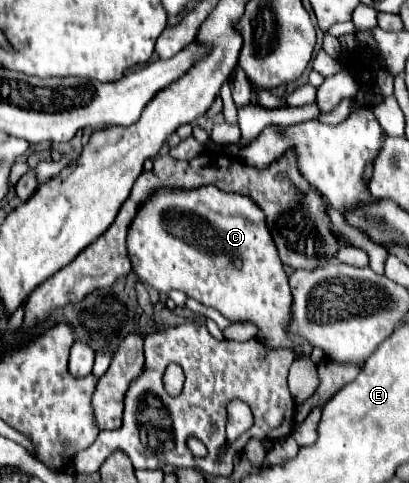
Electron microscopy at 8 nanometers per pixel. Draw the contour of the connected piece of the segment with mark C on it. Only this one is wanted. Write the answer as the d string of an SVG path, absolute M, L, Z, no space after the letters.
M214 185L198 187L192 191L182 189L158 189L154 197L142 205L138 211L130 233L128 233L128 253L132 259L132 271L142 283L148 283L160 293L178 289L198 303L220 311L232 323L252 323L258 327L256 339L266 347L266 351L290 349L296 359L304 353L292 339L288 331L290 325L290 285L284 265L278 257L272 235L266 227L264 213L250 197L238 193L226 193Z

